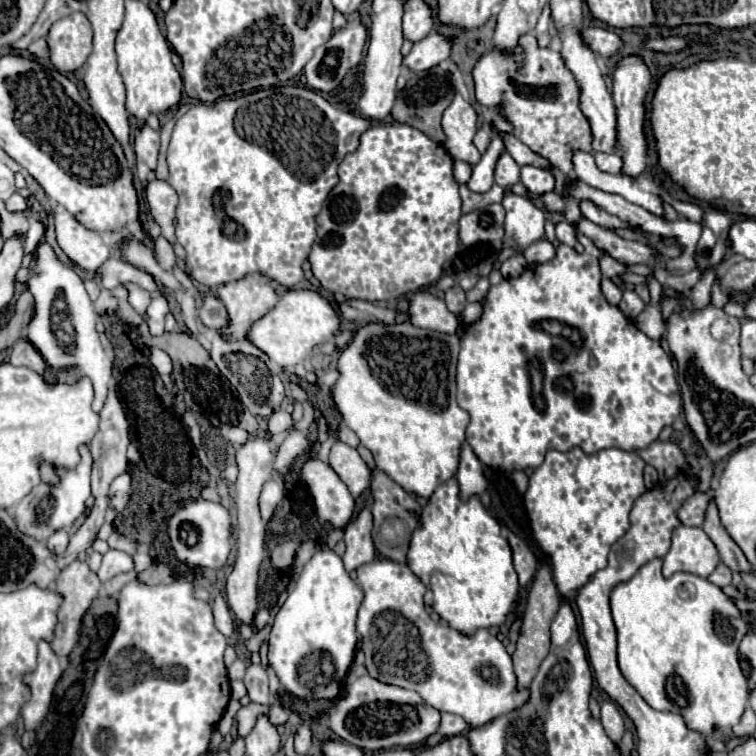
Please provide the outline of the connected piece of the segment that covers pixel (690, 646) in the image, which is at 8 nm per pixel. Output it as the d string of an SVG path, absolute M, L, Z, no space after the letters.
M655 558L647 564L643 564L627 582L621 582L613 588L611 592L611 614L613 614L613 622L617 628L617 642L619 642L619 668L621 674L625 676L625 680L637 688L637 692L649 702L649 706L657 708L657 710L669 710L675 714L685 716L685 722L689 724L689 728L701 732L703 736L711 736L713 728L719 730L729 730L731 726L735 726L746 709L749 699L748 679L744 676L741 666L739 666L739 644L743 640L743 636L747 634L747 622L741 618L741 610L737 608L737 604L713 582L709 582L707 578L695 576L695 574L685 574L685 572L677 572L669 578L665 578L661 574L661 558Z

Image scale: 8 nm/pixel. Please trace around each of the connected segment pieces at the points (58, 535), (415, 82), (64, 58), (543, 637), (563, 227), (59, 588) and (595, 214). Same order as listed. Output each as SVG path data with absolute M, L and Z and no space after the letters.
M57 530L53 536L49 536L49 538L45 540L45 544L49 546L49 550L61 554L61 552L65 552L65 548L67 548L67 544L69 544L69 532L67 532L67 530Z
M427 70L427 72L413 72L407 80L405 90L397 96L395 106L393 106L393 118L409 124L421 132L425 132L431 140L437 140L439 144L445 142L445 134L441 130L441 116L447 110L455 96L455 88L449 80L449 74L443 70Z
M81 12L57 20L47 34L51 64L63 74L83 68L93 50L91 40L93 32L89 20Z
M541 564L537 570L537 576L533 580L533 586L529 590L529 602L527 602L527 610L523 616L521 634L517 640L517 650L513 654L513 666L515 666L519 688L527 688L533 682L543 658L549 654L549 646L551 646L549 626L551 626L551 620L553 620L553 614L557 612L557 608L559 608L559 594L557 594L553 576L551 576L551 568L547 564Z
M559 222L557 226L555 226L555 230L557 230L557 240L559 242L563 242L563 244L569 244L569 246L573 246L573 248L577 248L577 238L575 238L575 230L573 230L573 226L569 224L569 222Z
M75 560L73 564L69 564L61 576L55 580L55 592L63 598L61 606L59 606L59 612L57 612L57 626L55 626L55 636L53 636L53 650L59 654L59 656L67 656L73 646L77 644L77 638L79 638L79 628L81 628L81 618L83 614L87 612L87 608L91 606L93 598L97 596L97 590L101 586L101 580L97 578L95 572L89 570L89 566L85 562L79 562Z
M581 200L579 202L579 208L581 208L583 218L591 220L597 226L603 226L603 228L609 228L609 230L611 228L623 228L623 226L627 226L627 224L621 224L621 220L617 220L617 216L605 212L603 208L599 208L597 204L593 204L589 200Z

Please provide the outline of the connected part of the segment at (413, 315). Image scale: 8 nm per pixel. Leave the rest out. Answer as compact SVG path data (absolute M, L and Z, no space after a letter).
M427 290L413 294L409 302L409 322L417 324L417 328L433 328L445 334L457 334L459 330L459 318L447 310L441 298Z

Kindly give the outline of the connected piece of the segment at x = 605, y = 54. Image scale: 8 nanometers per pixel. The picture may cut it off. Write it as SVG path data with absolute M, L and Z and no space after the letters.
M599 26L583 28L581 38L583 38L585 46L589 46L597 56L601 56L605 60L613 58L623 48L623 40L615 32L599 28Z

